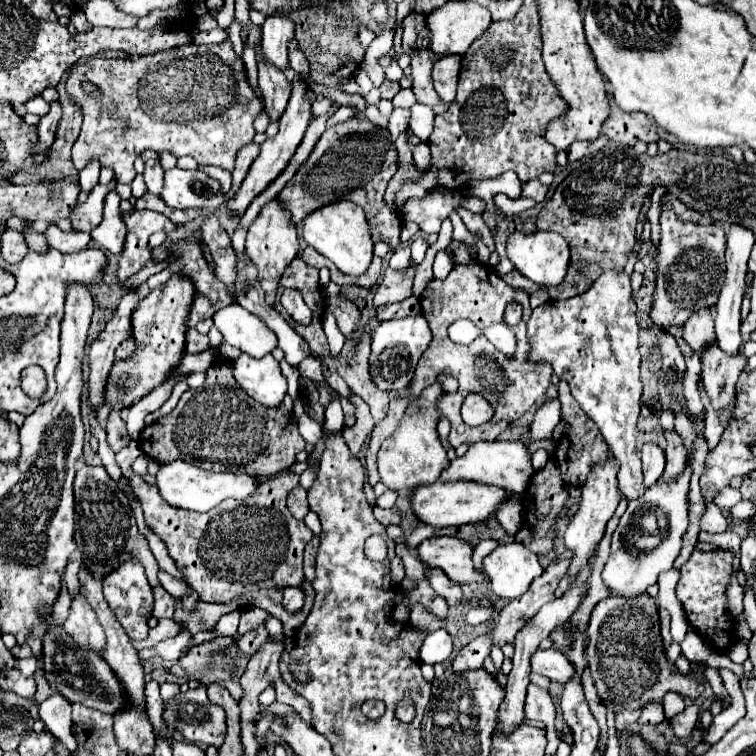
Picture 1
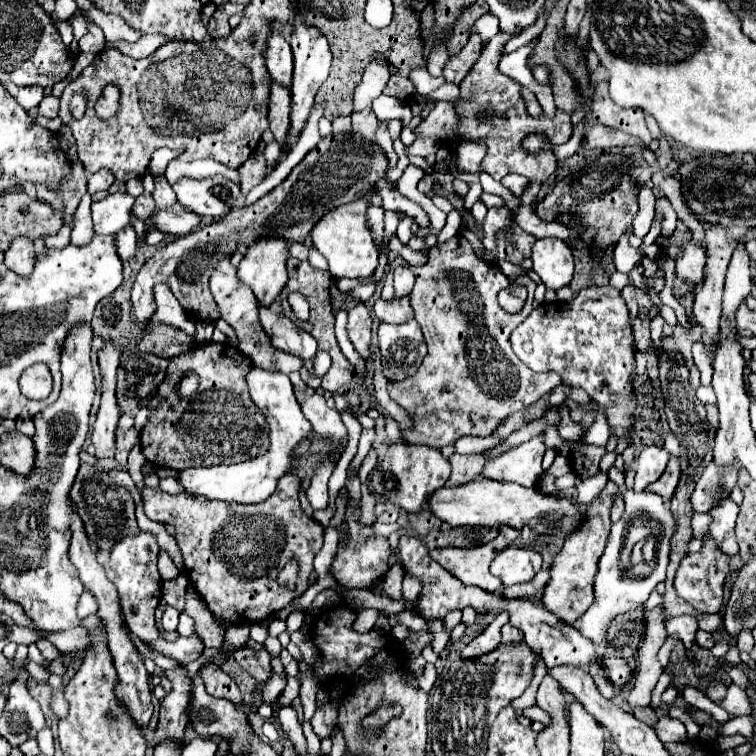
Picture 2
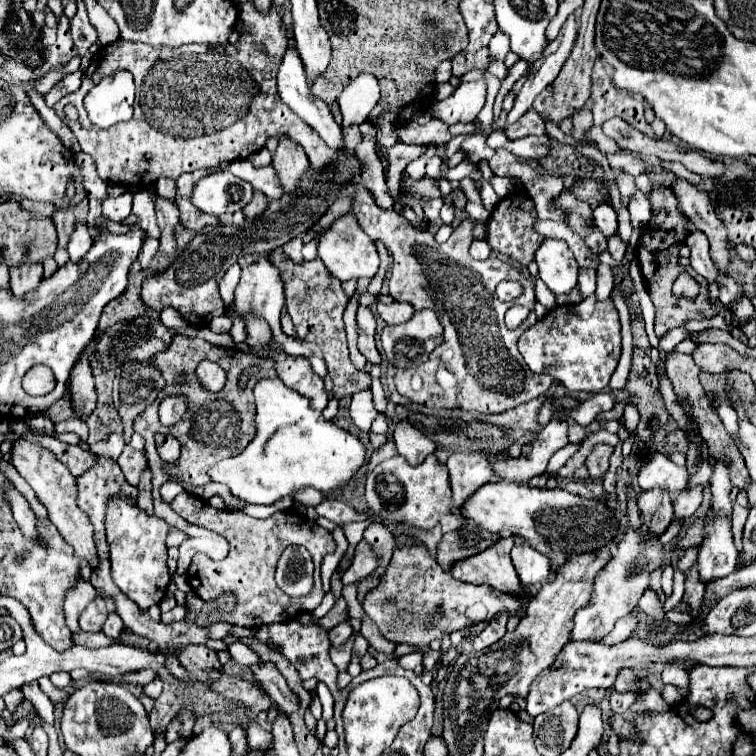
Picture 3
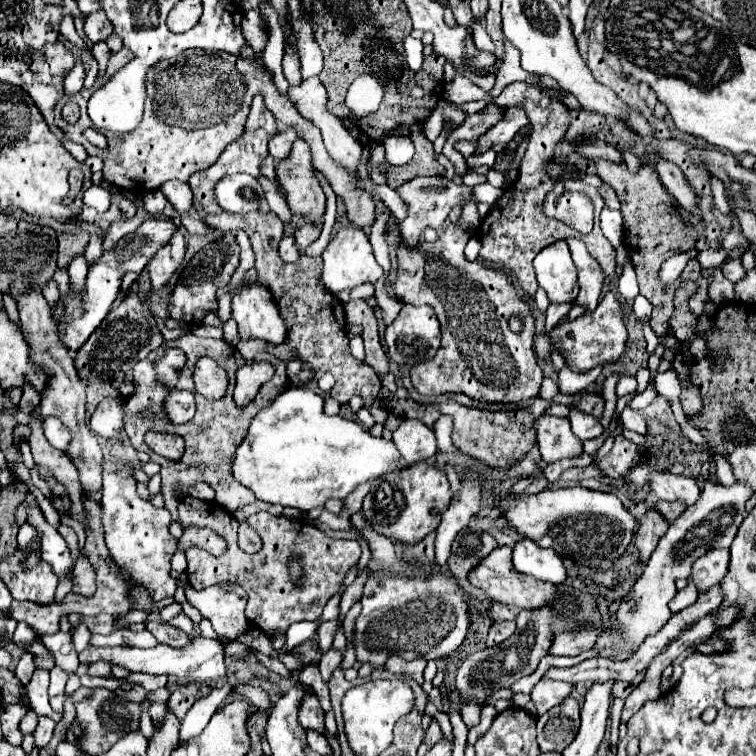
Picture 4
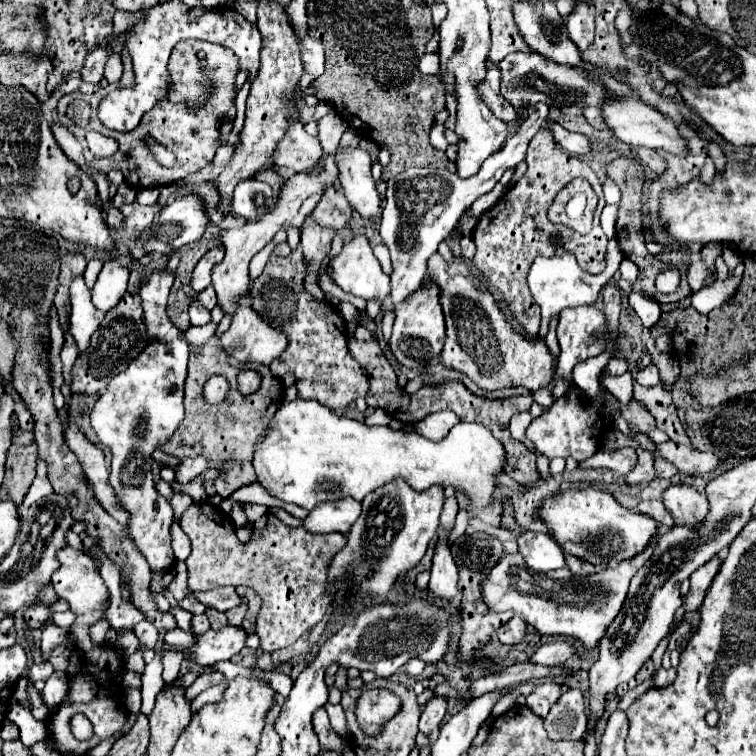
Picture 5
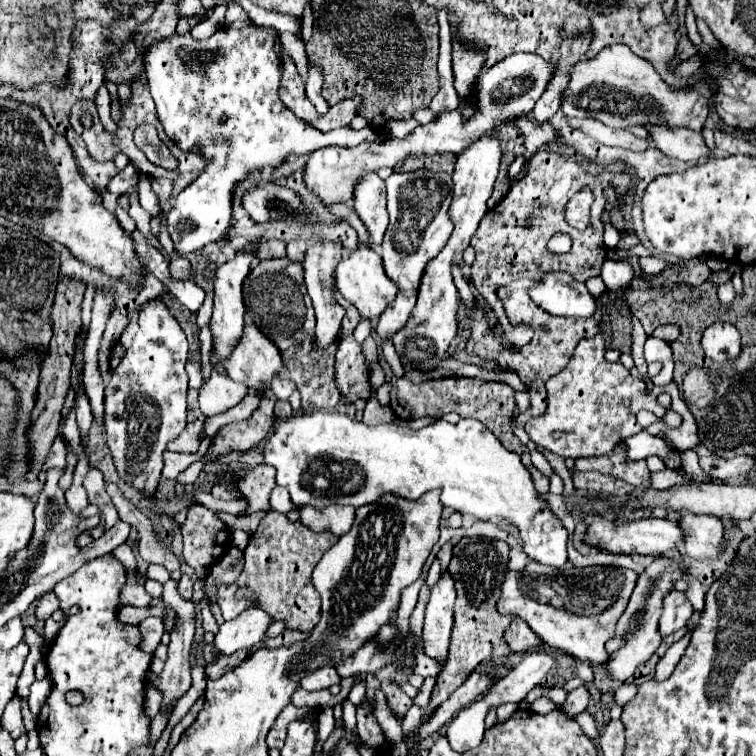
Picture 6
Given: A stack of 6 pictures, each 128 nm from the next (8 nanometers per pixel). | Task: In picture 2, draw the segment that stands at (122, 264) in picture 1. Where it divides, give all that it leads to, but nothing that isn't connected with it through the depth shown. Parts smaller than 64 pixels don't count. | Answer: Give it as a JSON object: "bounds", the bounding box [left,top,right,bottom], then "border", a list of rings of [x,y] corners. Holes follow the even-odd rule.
{"bounds":[146,202,200,236],"border":[[[176,202],[172,208],[158,210],[146,220],[146,224],[152,224],[152,220],[162,232],[174,232],[176,236],[184,236],[200,226],[200,216],[190,212],[188,208],[182,208],[180,202]]]}

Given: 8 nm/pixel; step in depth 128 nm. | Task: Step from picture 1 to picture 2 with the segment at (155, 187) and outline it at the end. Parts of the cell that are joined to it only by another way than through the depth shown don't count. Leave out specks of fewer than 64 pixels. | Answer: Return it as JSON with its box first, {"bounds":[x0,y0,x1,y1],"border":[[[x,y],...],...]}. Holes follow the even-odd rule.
{"bounds":[152,178,176,210],"border":[[[156,178],[156,190],[154,190],[152,198],[154,198],[158,210],[166,210],[176,202],[176,194],[174,194],[172,186],[166,182],[166,178]]]}

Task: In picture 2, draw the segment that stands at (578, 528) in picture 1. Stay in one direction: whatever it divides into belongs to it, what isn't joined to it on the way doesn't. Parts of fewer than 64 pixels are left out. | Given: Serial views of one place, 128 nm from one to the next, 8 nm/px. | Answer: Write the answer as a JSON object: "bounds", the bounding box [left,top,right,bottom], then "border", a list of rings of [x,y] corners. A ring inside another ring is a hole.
{"bounds":[542,482,618,624],"border":[[[608,482],[606,488],[600,492],[602,502],[594,502],[588,508],[588,528],[580,528],[576,536],[570,536],[564,542],[564,548],[556,554],[552,568],[550,568],[550,580],[542,594],[542,606],[558,616],[566,624],[574,624],[586,608],[592,604],[592,582],[598,568],[598,560],[604,554],[604,548],[608,544],[610,536],[610,508],[612,508],[612,496],[618,492],[618,486],[614,482]]]}

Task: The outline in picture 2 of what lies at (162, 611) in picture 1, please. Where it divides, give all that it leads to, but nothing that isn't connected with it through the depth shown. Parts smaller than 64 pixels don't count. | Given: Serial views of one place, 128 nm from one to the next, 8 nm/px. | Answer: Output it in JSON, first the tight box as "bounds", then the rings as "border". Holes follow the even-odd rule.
{"bounds":[162,608,180,632],"border":[[[166,608],[164,616],[162,616],[162,630],[174,632],[178,628],[178,616],[180,616],[180,612],[176,608]]]}

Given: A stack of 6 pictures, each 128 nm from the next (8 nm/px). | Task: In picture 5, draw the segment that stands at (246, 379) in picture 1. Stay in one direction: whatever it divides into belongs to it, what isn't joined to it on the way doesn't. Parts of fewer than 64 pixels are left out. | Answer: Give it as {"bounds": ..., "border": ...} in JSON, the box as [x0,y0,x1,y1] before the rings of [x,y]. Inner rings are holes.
{"bounds":[252,400,506,510],"border":[[[312,400],[284,402],[268,432],[256,444],[252,458],[258,482],[284,502],[312,510],[316,502],[352,496],[362,500],[368,492],[402,478],[416,492],[426,492],[432,484],[464,494],[468,502],[486,510],[492,506],[498,474],[506,466],[506,450],[488,428],[478,422],[458,422],[440,442],[432,442],[416,432],[392,430],[390,426],[366,426],[358,420],[338,416]]]}

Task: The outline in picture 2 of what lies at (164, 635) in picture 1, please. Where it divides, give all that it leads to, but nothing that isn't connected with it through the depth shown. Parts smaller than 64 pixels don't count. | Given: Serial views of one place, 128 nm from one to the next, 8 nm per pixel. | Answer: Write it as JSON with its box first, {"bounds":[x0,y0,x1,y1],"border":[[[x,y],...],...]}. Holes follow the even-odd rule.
{"bounds":[176,612,195,637],"border":[[[185,612],[180,614],[179,625],[176,631],[185,637],[195,634],[194,620],[189,617]]]}

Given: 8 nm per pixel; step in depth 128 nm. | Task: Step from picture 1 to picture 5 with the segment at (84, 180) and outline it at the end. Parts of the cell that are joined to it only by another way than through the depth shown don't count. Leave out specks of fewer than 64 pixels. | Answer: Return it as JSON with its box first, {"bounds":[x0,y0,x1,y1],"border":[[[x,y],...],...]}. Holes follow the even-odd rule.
{"bounds":[70,278,100,356],"border":[[[76,278],[70,286],[70,296],[72,296],[72,314],[70,314],[70,334],[76,340],[78,346],[78,356],[84,354],[88,348],[88,342],[96,328],[100,326],[96,318],[96,308],[90,300],[90,290],[86,288],[82,278]]]}

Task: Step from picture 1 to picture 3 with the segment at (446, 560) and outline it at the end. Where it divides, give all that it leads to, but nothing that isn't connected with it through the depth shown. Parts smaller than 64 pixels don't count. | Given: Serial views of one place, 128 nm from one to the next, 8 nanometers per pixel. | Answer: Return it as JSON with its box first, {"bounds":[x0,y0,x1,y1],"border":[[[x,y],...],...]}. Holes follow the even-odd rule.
{"bounds":[452,538,528,598],"border":[[[500,538],[488,550],[462,560],[452,568],[452,576],[472,584],[488,584],[504,594],[528,598],[528,590],[520,584],[520,578],[510,560],[510,538]]]}

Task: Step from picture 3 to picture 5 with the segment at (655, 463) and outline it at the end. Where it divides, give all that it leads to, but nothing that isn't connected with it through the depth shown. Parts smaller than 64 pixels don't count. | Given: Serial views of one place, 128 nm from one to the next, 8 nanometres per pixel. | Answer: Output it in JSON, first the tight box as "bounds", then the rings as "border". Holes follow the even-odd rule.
{"bounds":[664,486,708,530],"border":[[[670,486],[664,492],[664,506],[672,514],[674,524],[688,526],[692,530],[698,530],[704,526],[704,520],[708,516],[708,500],[704,494],[690,486]]]}

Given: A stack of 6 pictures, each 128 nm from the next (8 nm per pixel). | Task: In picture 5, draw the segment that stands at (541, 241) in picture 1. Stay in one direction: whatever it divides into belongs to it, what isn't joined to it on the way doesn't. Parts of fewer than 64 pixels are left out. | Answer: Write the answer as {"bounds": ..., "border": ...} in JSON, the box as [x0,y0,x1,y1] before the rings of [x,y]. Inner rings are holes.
{"bounds":[528,238,624,336],"border":[[[615,238],[608,241],[607,251],[605,255],[606,268],[602,274],[592,276],[588,272],[584,272],[578,264],[576,258],[568,252],[556,252],[552,258],[536,258],[534,264],[530,266],[528,272],[528,288],[532,292],[534,302],[542,308],[542,332],[540,336],[546,336],[548,330],[548,322],[554,316],[560,316],[560,312],[564,308],[576,308],[576,306],[592,306],[600,294],[600,288],[618,272],[618,264],[624,258],[618,240]]]}

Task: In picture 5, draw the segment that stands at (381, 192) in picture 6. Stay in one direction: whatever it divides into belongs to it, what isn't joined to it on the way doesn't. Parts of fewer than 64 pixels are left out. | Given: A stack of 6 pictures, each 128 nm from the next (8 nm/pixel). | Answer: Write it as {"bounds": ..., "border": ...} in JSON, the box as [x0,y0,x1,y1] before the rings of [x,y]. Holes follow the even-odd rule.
{"bounds":[336,148,392,275],"border":[[[356,148],[340,152],[336,162],[340,164],[340,182],[350,206],[364,218],[380,218],[384,210],[384,198],[370,174],[370,156]],[[376,245],[374,246],[374,254],[376,254],[376,258],[380,260],[384,272],[390,275],[392,273],[392,265],[388,248],[384,245]]]}

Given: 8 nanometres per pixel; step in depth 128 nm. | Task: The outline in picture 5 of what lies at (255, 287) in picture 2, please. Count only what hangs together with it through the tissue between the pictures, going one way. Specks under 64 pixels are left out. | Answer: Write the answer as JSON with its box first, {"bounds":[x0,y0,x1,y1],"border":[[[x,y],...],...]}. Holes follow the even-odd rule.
{"bounds":[220,302,286,364],"border":[[[246,302],[236,310],[234,320],[222,334],[220,342],[224,352],[242,364],[272,364],[272,360],[276,360],[286,348],[284,336],[274,328],[268,328]]]}

